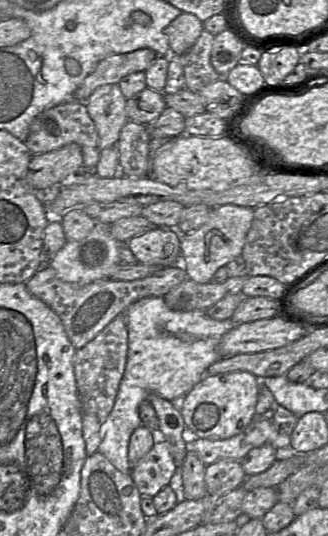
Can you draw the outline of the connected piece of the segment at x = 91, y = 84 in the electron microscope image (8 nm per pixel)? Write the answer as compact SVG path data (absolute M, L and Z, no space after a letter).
M148 48L109 56L84 79L74 93L74 99L86 102L97 88L107 84L119 84L132 73L145 72L158 57L155 51Z

